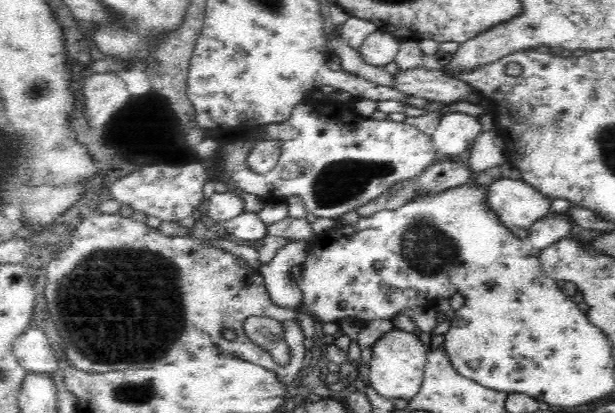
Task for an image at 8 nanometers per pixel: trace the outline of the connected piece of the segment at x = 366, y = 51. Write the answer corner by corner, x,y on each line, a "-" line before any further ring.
376,29
364,40
359,52
370,65
388,65
394,61
400,50
399,41
400,39
388,29

